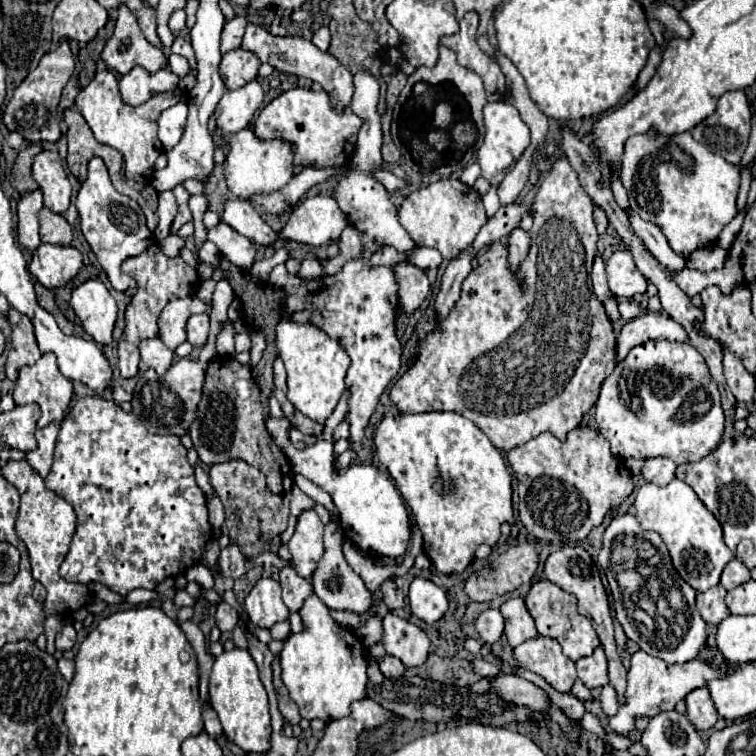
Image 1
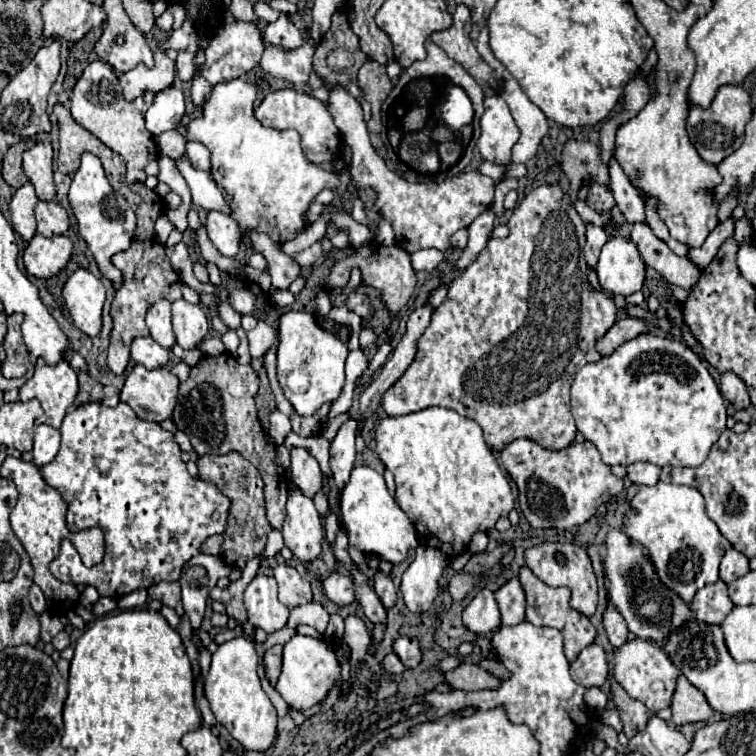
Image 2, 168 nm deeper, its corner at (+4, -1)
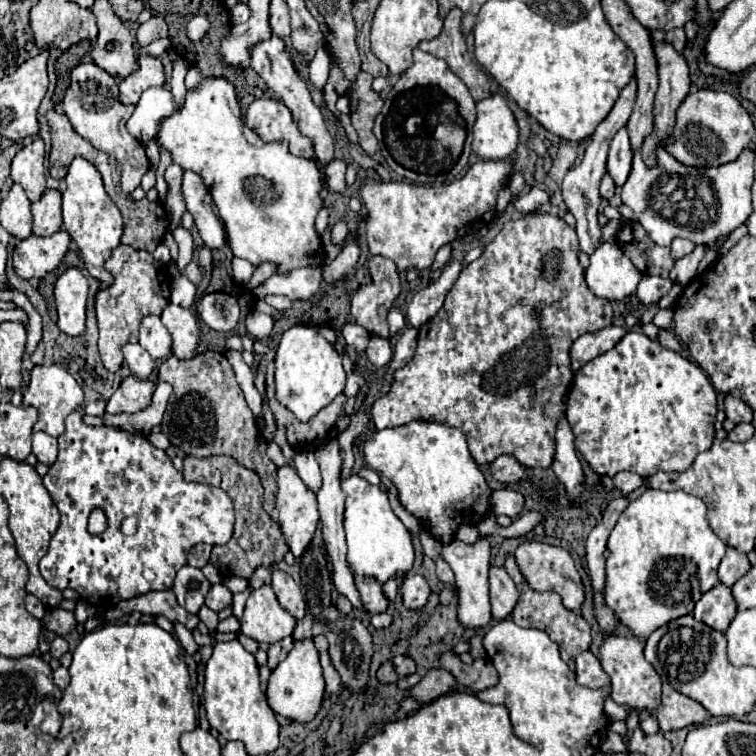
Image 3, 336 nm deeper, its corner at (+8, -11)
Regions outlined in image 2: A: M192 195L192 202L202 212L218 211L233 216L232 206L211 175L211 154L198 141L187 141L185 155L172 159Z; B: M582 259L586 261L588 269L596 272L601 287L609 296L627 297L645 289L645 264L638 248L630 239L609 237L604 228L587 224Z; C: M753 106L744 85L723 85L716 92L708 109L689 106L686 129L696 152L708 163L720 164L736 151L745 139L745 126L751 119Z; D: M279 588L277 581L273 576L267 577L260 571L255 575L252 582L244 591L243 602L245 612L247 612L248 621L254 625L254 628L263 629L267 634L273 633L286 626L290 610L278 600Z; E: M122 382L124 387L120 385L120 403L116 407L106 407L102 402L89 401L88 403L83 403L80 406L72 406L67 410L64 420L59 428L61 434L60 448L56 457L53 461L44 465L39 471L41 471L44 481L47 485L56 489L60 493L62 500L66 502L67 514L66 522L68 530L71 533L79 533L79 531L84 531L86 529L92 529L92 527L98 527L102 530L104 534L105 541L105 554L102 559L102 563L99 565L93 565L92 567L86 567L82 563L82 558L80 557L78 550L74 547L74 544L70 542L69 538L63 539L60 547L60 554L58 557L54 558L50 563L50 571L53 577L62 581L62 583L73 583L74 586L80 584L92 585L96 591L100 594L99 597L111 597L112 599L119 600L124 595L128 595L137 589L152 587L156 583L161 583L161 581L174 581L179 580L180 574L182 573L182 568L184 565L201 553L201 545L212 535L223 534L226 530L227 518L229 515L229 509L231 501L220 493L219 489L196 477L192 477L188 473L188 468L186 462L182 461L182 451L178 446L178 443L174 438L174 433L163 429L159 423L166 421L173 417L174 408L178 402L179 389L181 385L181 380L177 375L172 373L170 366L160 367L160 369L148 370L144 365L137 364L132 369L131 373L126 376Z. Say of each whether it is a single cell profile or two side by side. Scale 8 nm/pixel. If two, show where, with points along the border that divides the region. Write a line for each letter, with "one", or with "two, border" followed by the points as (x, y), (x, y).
A: two, border (185, 153), (194, 166), (209, 171)
B: two, border (609, 237), (600, 249), (595, 270)
C: one
D: one
E: two, border (120, 402), (126, 403), (141, 419), (158, 423)

